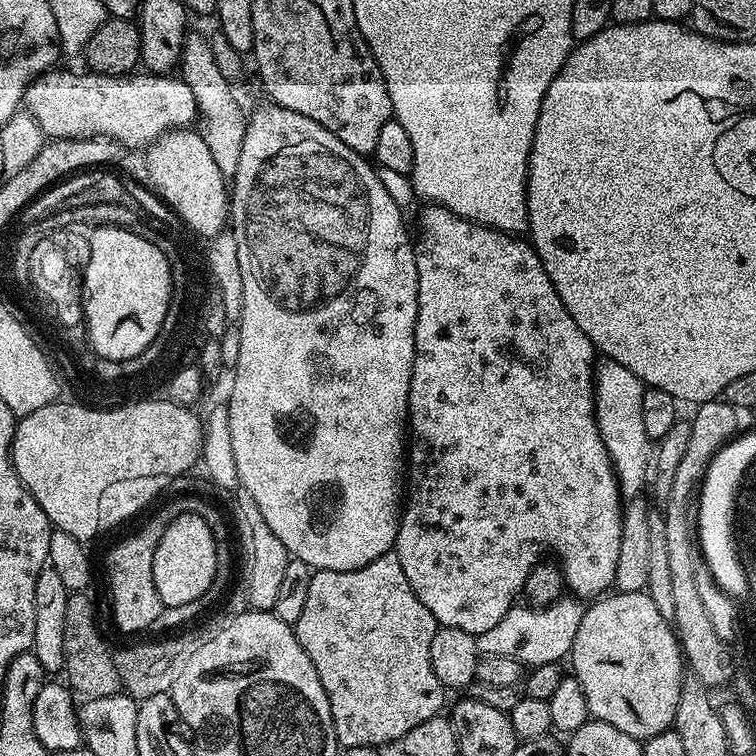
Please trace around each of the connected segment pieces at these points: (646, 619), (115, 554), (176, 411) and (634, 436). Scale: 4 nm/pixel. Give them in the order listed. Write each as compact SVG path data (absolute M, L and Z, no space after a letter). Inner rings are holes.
M613 591L589 603L572 643L571 660L571 671L586 694L586 706L591 719L615 726L617 730L622 730L622 734L630 734L641 742L669 731L675 725L679 695L682 694L686 675L686 659L675 627L668 618L662 616L647 591Z
M176 496L169 504L164 504L137 532L132 532L129 536L124 536L112 549L108 552L108 588L112 591L112 616L116 619L116 624L124 632L144 632L156 619L159 618L160 612L165 611L163 602L158 598L156 587L154 586L154 550L158 546L158 542L162 538L162 534L166 534L166 526L170 526L170 522L174 522L174 518L178 518L184 512L200 512L205 520L209 521L213 532L217 537L224 538L228 528L230 532L230 524L224 516L215 508L214 505L208 504L203 508L204 500L200 496Z
M53 402L34 410L28 416L19 417L12 439L12 465L18 478L34 494L38 506L47 514L53 529L74 534L85 542L97 539L92 532L96 528L96 496L104 484L120 480L120 476L148 476L148 472L177 472L183 477L192 467L197 467L204 446L204 425L201 417L192 413L191 407L179 404L152 404L124 412L102 414L87 403L60 404Z
M604 358L594 372L596 385L596 421L602 434L602 442L612 459L612 469L620 484L621 497L631 498L645 490L644 479L650 476L650 461L654 456L653 441L648 439L642 423L642 398L645 384L626 366ZM601 363L601 364L600 364Z

